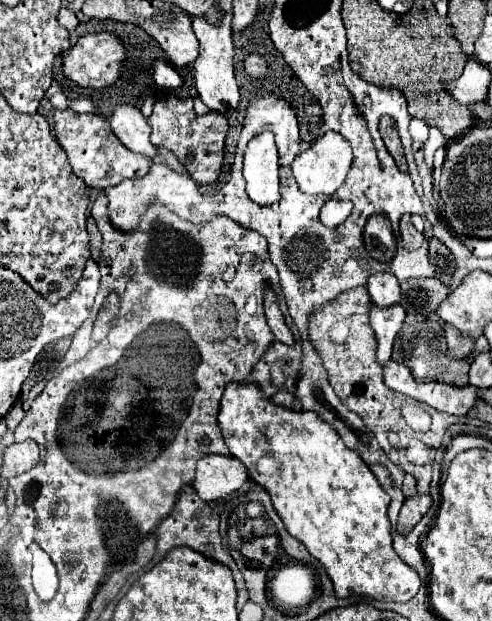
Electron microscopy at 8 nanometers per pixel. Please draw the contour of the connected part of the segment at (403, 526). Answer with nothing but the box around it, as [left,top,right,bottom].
[397,495,431,535]

